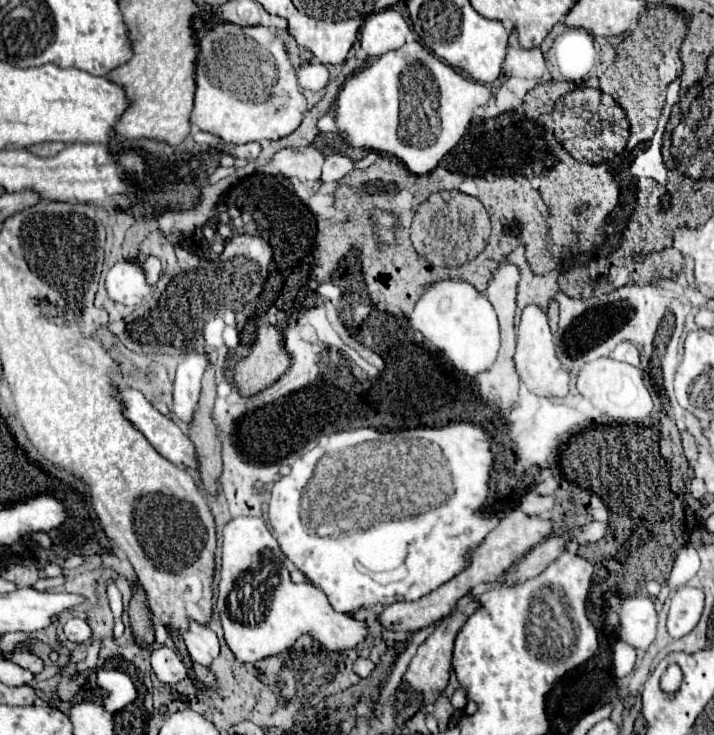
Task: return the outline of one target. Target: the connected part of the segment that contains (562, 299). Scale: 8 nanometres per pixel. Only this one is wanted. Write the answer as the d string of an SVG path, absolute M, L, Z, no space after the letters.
M558 292L555 297L559 304L559 329L560 332L564 332L564 330L572 324L573 320L577 318L579 303L585 302L588 299L572 299L562 292Z

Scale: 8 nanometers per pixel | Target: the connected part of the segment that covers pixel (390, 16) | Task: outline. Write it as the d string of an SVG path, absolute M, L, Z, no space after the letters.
M381 10L369 16L361 26L361 48L369 56L381 56L401 48L413 38L405 18L397 10Z

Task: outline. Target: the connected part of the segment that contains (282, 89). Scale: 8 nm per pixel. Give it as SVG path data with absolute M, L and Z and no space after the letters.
M195 16L191 28L199 46L193 126L231 144L279 140L297 130L307 112L307 100L297 86L285 40L273 28L235 26L231 22L209 26L203 16Z

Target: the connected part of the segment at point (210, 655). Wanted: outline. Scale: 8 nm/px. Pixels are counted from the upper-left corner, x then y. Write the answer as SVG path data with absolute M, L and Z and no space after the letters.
M189 618L189 626L181 632L181 636L193 662L209 666L219 656L219 640L209 626L203 626Z

